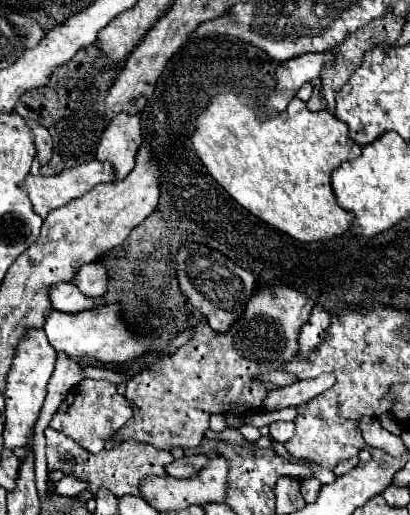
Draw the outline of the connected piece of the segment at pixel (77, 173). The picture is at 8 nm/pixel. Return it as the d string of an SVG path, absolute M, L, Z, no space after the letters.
M91 160L91 162L85 162L85 164L77 164L73 168L67 168L63 170L61 174L57 176L27 176L21 186L29 192L29 198L33 202L33 210L41 216L41 218L47 218L47 214L59 206L65 206L67 202L75 200L77 196L83 196L85 192L89 192L93 186L97 184L103 184L103 182L111 182L113 180L113 168L109 162L97 162L97 160Z

